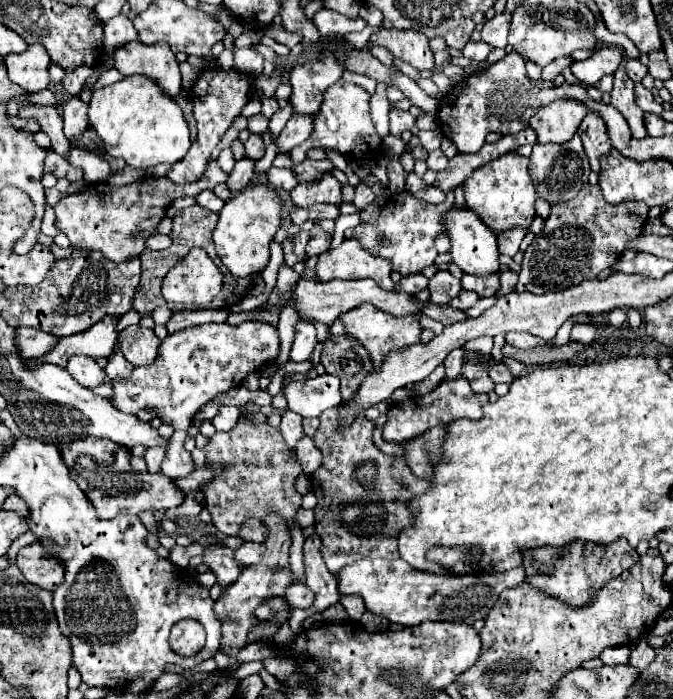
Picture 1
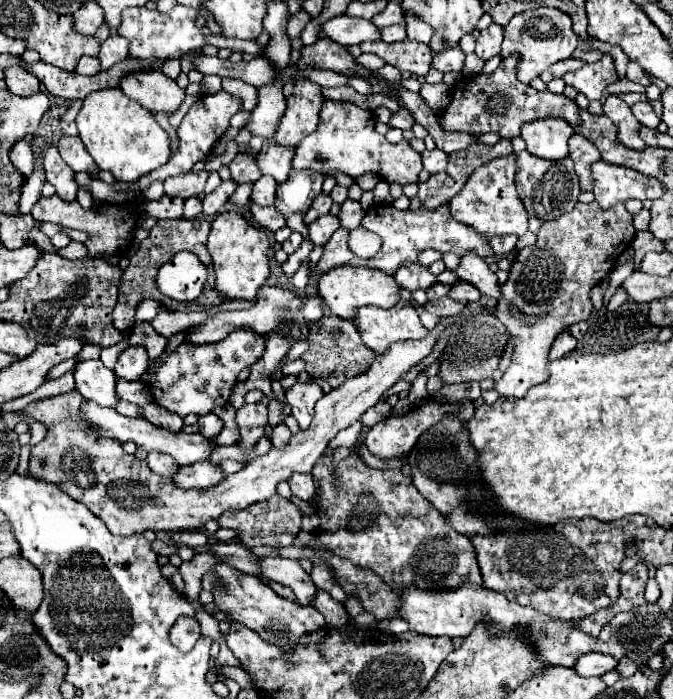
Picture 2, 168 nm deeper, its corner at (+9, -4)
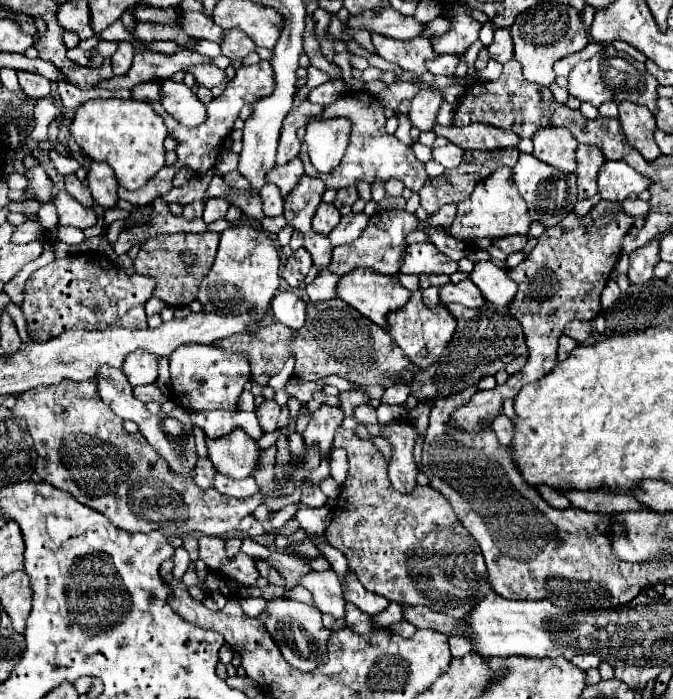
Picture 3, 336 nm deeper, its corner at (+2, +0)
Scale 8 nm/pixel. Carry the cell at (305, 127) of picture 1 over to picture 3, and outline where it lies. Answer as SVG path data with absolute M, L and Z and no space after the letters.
M299 158L291 160L291 164L285 166L275 166L269 174L267 174L267 182L275 184L281 192L283 198L287 198L291 194L291 190L295 188L295 184L299 182L299 178L303 176L303 164Z

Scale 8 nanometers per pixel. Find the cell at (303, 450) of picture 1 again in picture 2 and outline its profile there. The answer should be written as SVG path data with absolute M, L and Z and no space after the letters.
M294 472L292 478L288 480L292 494L296 494L300 500L310 500L314 496L314 482L312 482L312 474L300 474Z

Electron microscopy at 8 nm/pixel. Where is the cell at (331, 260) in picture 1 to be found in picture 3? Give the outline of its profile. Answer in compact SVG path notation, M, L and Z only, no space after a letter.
M359 268L343 276L337 286L337 296L359 310L365 318L373 320L377 326L387 330L387 314L403 308L411 292L403 288L393 276L383 276L377 272L367 272Z

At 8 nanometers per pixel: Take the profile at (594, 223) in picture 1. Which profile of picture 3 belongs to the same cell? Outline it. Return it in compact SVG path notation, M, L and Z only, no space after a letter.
M601 200L583 218L569 214L559 224L545 228L537 238L533 252L519 266L507 270L509 278L519 284L519 292L509 304L509 310L521 322L527 336L527 364L521 372L513 374L507 384L487 392L475 392L467 404L459 406L451 414L447 426L459 428L467 434L483 432L487 424L493 424L501 414L507 398L515 398L525 384L535 382L553 370L557 364L557 340L567 322L593 320L599 314L599 292L609 282L621 254L621 240L631 228L633 218L621 210L621 204L611 204L607 200Z

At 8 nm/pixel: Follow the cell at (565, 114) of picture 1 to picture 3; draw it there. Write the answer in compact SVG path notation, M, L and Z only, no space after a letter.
M541 128L533 136L533 156L543 160L545 164L551 164L553 168L561 172L575 172L575 150L577 140L567 132L567 128Z

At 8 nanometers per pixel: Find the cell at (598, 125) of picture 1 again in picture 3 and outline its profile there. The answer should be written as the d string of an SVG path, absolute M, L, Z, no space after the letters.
M581 144L577 148L577 200L585 200L597 194L597 172L605 156L597 148Z

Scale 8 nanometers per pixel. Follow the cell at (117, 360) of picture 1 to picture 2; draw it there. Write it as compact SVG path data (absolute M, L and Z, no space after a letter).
M116 378L116 394L120 400L126 400L136 406L144 406L144 404L152 402L152 394L148 392L148 386L140 380Z

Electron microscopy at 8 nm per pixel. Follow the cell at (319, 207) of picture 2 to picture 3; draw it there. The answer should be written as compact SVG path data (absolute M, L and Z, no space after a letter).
M321 204L313 216L313 230L317 234L329 234L341 220L339 210L333 204Z

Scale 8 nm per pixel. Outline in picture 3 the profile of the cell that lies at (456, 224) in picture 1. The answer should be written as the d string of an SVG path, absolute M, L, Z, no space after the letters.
M489 260L477 262L469 278L481 290L483 298L495 306L507 306L517 294L517 284L507 276L503 268Z

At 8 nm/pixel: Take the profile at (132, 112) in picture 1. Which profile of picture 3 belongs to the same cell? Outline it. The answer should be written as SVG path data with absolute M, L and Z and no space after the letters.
M89 100L77 108L69 132L91 160L109 164L119 186L127 190L139 190L165 166L163 140L167 138L167 126L147 102Z

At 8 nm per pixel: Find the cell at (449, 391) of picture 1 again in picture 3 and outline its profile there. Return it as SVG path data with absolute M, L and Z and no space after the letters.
M407 422L385 424L385 438L393 446L393 460L389 462L389 480L395 490L411 492L417 486L417 464L413 460L413 444L417 430Z

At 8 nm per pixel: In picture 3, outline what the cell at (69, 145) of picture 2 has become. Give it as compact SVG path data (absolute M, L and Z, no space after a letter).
M91 162L89 166L89 176L87 176L87 182L89 182L89 188L91 188L91 194L93 194L93 200L103 206L105 210L107 208L115 208L117 204L117 180L115 180L115 174L111 172L111 168L107 168L107 164L95 164Z

